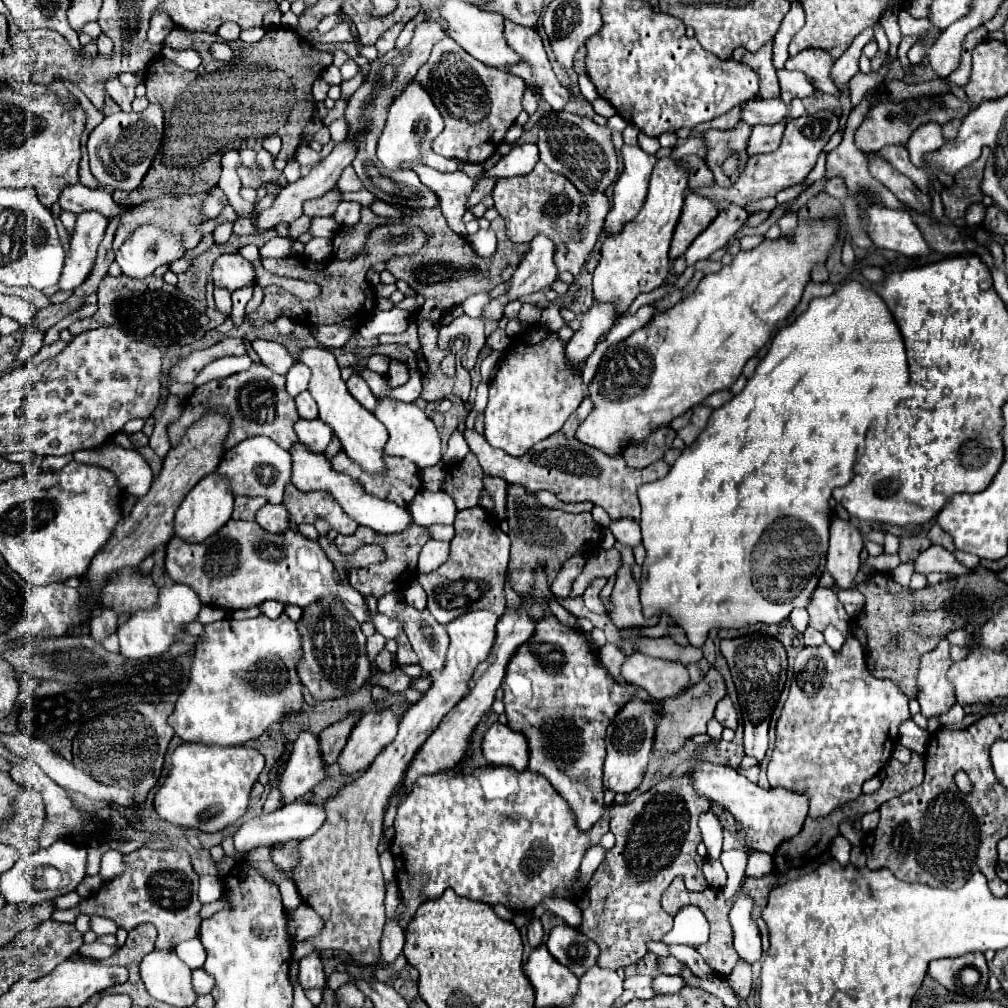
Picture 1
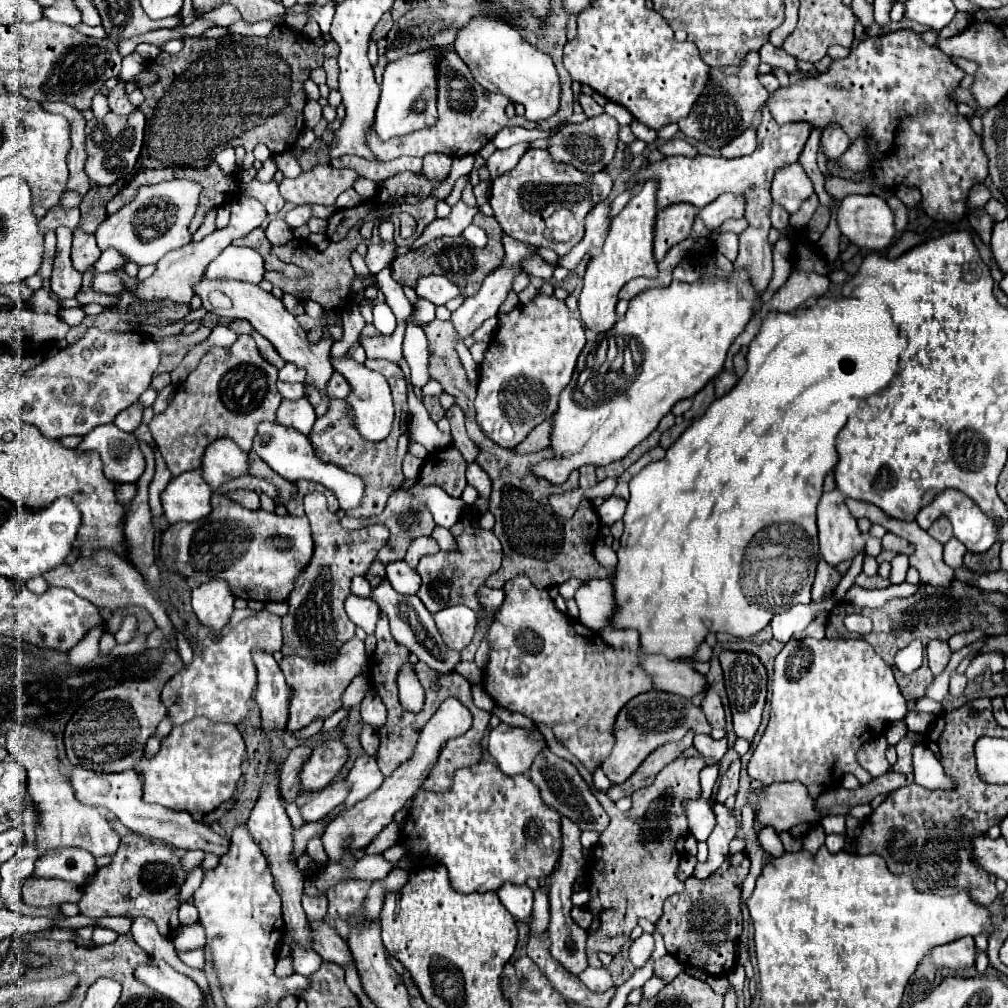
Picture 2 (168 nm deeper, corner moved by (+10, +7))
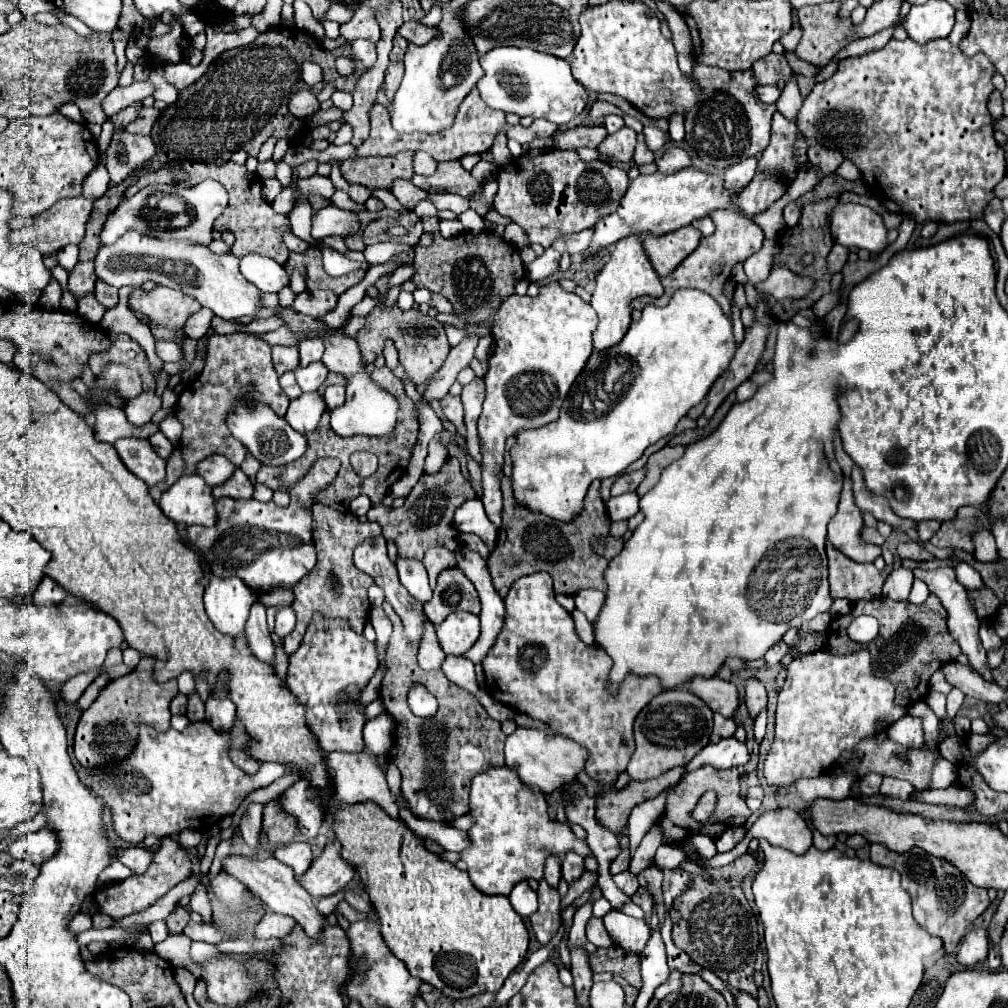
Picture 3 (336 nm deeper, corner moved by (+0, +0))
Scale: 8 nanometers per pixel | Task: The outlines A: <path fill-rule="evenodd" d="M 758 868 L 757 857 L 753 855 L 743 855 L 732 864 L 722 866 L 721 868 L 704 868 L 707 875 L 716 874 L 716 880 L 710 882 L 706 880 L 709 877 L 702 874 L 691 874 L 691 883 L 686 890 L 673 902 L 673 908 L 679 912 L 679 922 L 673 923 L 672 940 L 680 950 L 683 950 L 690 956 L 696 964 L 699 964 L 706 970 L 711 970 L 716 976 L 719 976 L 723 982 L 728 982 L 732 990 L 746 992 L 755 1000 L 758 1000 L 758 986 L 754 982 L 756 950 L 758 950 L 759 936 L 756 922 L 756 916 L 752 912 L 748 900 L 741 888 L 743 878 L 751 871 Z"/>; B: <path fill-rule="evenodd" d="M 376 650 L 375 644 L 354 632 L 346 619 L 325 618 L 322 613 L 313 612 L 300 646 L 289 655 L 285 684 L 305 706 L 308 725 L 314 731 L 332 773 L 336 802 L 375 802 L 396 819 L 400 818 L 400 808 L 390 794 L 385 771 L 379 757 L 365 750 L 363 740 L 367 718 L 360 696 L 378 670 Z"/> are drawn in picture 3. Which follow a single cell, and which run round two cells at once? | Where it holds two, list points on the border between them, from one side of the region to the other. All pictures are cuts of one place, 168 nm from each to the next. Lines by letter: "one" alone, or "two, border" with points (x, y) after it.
A: one
B: two, border (364, 750), (351, 752), (336, 750), (325, 753)

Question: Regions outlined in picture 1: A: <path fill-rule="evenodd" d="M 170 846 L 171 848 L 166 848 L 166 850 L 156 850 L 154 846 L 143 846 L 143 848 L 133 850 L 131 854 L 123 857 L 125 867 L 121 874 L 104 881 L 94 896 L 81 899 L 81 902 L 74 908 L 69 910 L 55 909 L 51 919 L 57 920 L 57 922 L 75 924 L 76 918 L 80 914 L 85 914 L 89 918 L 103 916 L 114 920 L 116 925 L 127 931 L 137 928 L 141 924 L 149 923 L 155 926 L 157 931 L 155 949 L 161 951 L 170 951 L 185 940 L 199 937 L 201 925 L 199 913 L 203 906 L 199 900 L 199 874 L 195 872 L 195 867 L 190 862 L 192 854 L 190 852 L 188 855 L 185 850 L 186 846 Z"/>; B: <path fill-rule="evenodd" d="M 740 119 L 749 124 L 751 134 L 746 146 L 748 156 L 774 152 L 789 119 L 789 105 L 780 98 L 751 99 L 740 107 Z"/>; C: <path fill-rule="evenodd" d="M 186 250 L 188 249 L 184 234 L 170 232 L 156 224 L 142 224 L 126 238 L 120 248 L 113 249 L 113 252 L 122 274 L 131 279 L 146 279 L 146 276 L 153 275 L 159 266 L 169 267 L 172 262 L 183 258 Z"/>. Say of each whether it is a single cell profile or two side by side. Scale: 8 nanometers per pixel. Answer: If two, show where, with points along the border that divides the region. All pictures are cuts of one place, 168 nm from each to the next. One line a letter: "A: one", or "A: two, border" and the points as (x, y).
A: one
B: two, border (785, 121), (782, 120), (773, 124), (756, 124), (751, 127)
C: one

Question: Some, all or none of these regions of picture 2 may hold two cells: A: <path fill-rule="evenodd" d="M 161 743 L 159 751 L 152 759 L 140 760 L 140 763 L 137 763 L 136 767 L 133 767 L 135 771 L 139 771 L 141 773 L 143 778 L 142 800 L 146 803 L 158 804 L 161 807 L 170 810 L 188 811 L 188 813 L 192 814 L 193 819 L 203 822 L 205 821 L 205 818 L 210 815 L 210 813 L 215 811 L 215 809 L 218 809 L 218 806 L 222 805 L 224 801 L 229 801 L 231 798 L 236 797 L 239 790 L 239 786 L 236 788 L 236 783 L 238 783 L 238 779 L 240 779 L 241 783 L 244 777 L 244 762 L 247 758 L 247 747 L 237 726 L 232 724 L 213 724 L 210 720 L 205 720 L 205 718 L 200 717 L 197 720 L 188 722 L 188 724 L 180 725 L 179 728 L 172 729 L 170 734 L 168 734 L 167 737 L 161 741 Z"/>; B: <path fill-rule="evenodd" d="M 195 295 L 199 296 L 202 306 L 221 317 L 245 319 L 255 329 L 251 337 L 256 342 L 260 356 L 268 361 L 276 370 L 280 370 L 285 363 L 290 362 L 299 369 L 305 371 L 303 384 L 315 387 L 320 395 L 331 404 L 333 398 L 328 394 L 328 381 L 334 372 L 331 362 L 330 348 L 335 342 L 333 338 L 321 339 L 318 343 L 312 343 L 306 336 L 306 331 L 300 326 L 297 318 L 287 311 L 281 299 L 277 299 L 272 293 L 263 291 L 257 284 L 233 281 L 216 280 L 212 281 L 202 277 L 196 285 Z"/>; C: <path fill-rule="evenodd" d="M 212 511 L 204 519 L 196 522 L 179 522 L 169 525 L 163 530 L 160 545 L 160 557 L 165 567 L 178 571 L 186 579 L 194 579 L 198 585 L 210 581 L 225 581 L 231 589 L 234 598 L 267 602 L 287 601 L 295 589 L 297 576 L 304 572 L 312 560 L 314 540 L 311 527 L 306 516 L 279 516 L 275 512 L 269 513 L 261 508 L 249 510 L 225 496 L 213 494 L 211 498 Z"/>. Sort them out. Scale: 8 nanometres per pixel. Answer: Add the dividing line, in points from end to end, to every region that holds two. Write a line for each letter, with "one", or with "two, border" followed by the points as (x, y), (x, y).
A: one
B: two, border (255, 331), (257, 330), (287, 361)
C: one

